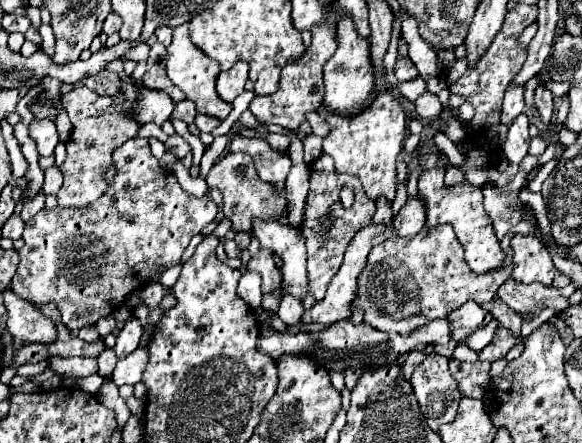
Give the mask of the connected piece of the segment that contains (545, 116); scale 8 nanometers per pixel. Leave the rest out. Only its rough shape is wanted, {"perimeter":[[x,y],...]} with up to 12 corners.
{"perimeter":[[542,72],[534,78],[534,104],[542,122],[550,124],[554,116],[554,96],[544,86]]}

